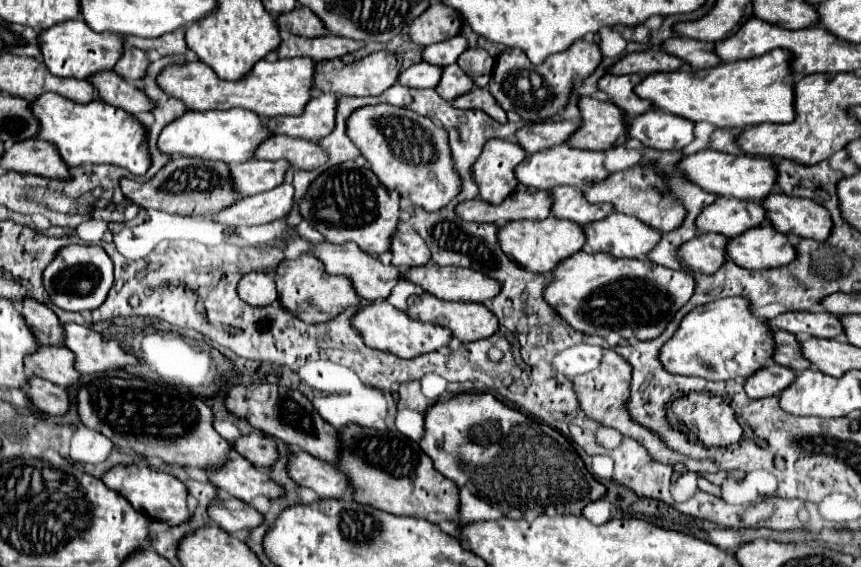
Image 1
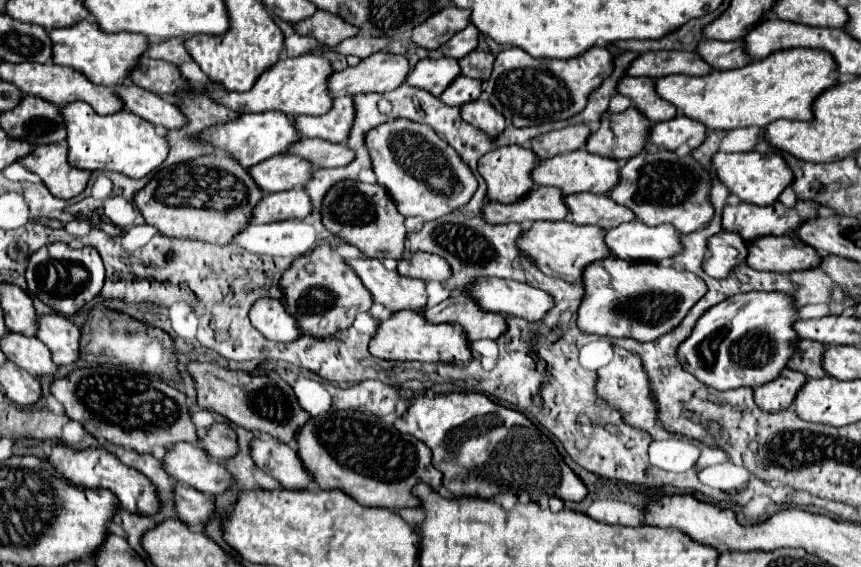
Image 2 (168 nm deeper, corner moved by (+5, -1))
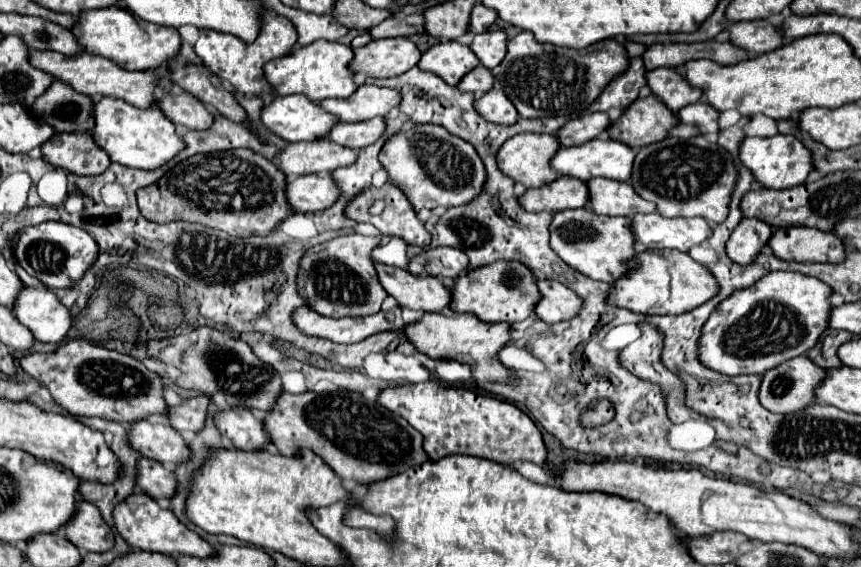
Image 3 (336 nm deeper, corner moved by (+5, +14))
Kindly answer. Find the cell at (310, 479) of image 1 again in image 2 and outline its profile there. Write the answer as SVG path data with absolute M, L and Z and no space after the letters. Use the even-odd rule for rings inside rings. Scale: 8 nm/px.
M255 436L249 448L255 466L273 476L281 486L289 490L301 490L313 482L303 468L293 444L283 444L275 438Z

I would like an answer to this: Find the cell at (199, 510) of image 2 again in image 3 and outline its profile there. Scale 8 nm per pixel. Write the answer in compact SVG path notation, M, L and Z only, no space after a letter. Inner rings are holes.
M143 457L139 461L137 485L143 491L147 491L147 495L151 495L161 505L169 503L175 497L175 493L177 493L175 471L171 467L165 467L163 463L147 459L147 457Z

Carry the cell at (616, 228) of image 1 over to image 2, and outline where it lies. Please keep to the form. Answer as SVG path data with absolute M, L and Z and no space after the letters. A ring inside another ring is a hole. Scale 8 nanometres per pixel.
M641 220L607 230L607 246L627 262L661 262L683 252L681 234L671 224L651 228Z

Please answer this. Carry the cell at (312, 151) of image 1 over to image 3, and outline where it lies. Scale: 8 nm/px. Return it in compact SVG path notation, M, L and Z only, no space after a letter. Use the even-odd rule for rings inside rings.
M375 117L363 123L335 123L331 131L327 133L327 139L333 143L339 143L349 149L363 149L371 143L375 143L385 129L383 117Z

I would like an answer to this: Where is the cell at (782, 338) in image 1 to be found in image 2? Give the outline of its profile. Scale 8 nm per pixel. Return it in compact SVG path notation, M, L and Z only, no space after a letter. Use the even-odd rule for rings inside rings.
M801 340L797 352L789 360L789 368L799 370L809 378L823 378L825 376L823 366L821 366L823 348L825 348L825 344L811 342L811 340Z

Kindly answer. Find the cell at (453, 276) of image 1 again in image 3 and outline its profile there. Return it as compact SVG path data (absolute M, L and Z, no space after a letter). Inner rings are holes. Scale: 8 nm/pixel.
M537 279L537 287L541 293L539 305L535 305L535 315L547 323L557 323L575 317L581 309L581 299L561 285L559 281L551 279Z

